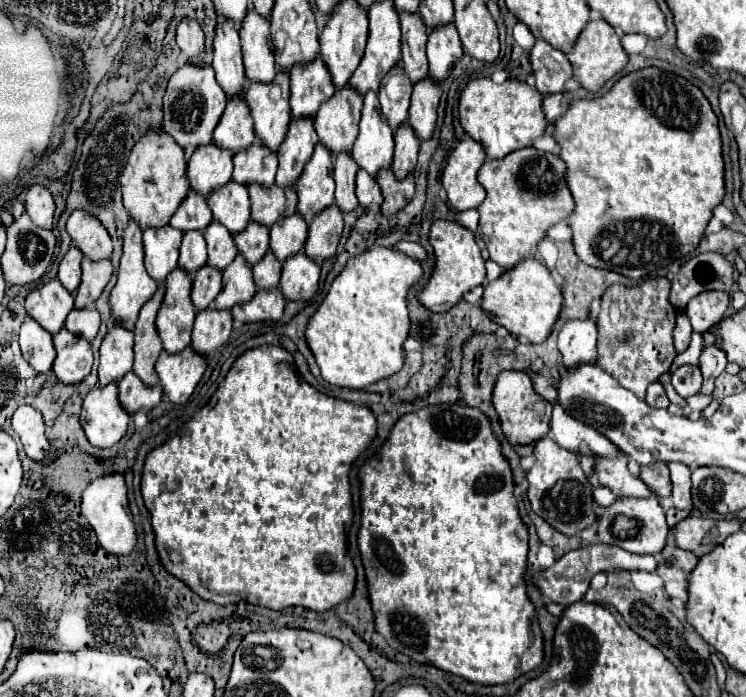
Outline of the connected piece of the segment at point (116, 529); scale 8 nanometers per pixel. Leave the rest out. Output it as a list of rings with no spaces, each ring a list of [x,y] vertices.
[[[112,473],[102,479],[94,479],[84,491],[82,491],[82,515],[88,519],[92,529],[98,535],[100,545],[112,553],[112,555],[128,555],[136,545],[136,531],[128,509],[128,497],[126,497],[126,483],[124,475]]]

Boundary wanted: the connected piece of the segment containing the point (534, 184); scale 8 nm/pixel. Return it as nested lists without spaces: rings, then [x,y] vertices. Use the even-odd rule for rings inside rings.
[[[532,147],[512,151],[504,159],[486,161],[480,167],[478,181],[486,191],[486,199],[478,205],[480,237],[486,243],[490,259],[502,269],[512,269],[522,257],[528,257],[532,245],[544,239],[548,225],[568,219],[574,209],[570,189],[564,181],[564,163],[554,153]]]

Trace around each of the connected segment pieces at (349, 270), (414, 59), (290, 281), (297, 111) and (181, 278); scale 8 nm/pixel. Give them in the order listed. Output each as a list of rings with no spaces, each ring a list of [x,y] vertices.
[[[374,245],[348,259],[304,331],[306,343],[328,383],[362,389],[402,367],[402,343],[410,331],[406,293],[420,277],[422,267],[416,259],[388,247]]]
[[[400,13],[402,25],[402,65],[410,77],[410,81],[420,81],[420,77],[428,75],[426,63],[426,41],[428,27],[422,21],[420,13]]]
[[[296,253],[288,257],[288,261],[284,259],[282,263],[280,289],[286,295],[286,299],[308,301],[318,289],[318,277],[320,277],[318,263],[312,261],[306,253]]]
[[[316,55],[316,59],[312,59],[310,63],[300,63],[294,65],[290,69],[290,107],[292,107],[292,117],[314,117],[316,109],[322,101],[326,101],[328,97],[332,97],[332,93],[336,91],[332,85],[332,77],[324,65],[324,61],[320,59],[320,55]]]
[[[174,269],[166,277],[166,295],[156,317],[158,335],[164,351],[178,353],[190,345],[190,333],[196,317],[196,309],[190,299],[192,277],[184,269]]]

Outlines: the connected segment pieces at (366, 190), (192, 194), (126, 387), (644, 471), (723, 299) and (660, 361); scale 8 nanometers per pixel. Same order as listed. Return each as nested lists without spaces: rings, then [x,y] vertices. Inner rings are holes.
[[[358,169],[358,173],[356,173],[356,197],[358,197],[360,205],[362,205],[362,209],[370,209],[370,207],[380,207],[382,205],[380,185],[364,169]]]
[[[190,189],[184,201],[180,203],[180,207],[176,209],[176,213],[172,215],[170,225],[180,231],[188,231],[188,229],[204,231],[210,221],[212,221],[212,211],[208,207],[206,197]]]
[[[128,371],[118,383],[118,397],[128,413],[138,409],[152,409],[162,399],[162,387],[146,385],[134,375],[134,371]]]
[[[656,463],[656,465],[642,465],[640,467],[640,477],[642,481],[658,495],[668,499],[672,493],[672,483],[670,483],[670,473],[668,465]]]
[[[726,291],[698,293],[686,305],[686,315],[692,323],[692,329],[698,333],[712,329],[724,317],[728,305],[730,305],[730,295]]]
[[[654,277],[654,279],[648,279],[646,283],[634,285],[634,287],[614,283],[604,291],[604,297],[602,297],[602,307],[598,313],[600,361],[596,361],[596,365],[602,365],[602,369],[606,373],[610,373],[624,389],[630,389],[640,399],[644,399],[646,387],[650,383],[658,381],[658,377],[670,369],[670,365],[676,357],[676,349],[672,343],[676,309],[672,309],[672,303],[668,301],[668,289],[670,289],[670,281],[666,277]]]

